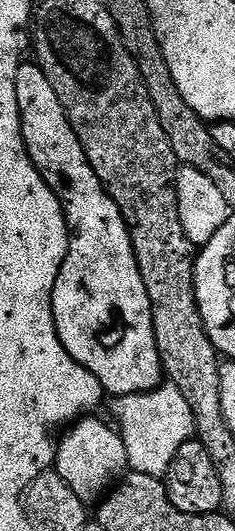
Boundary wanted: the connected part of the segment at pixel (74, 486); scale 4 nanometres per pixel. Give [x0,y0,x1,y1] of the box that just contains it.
[53,418,132,506]

